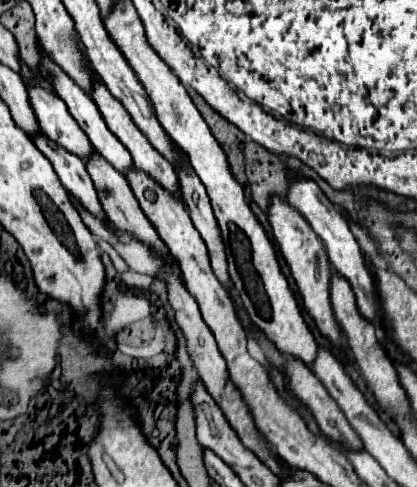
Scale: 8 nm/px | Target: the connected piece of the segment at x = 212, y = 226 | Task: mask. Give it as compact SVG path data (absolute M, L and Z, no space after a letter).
M190 166L178 168L176 174L178 174L178 180L180 180L182 200L188 208L188 212L190 212L190 218L192 218L196 230L200 232L202 240L208 246L212 270L214 270L216 278L220 280L220 284L224 288L232 290L234 284L232 284L230 274L228 274L228 260L226 260L226 250L224 250L224 242L222 242L222 232L220 232L220 226L214 218L206 188L198 180L198 176L194 176Z

